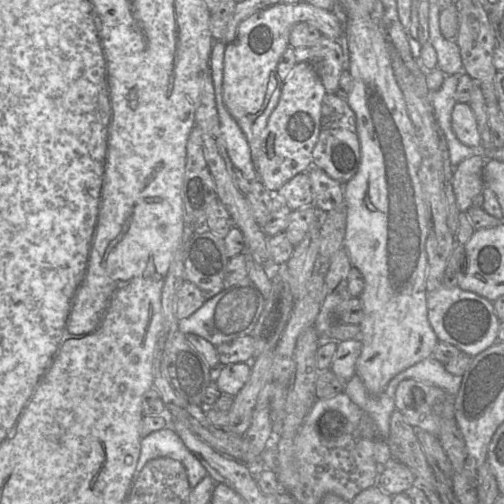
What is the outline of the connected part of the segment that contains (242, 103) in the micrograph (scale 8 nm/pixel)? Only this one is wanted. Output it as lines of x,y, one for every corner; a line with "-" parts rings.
304,2
294,5
277,3
242,21
236,39
225,47
223,103
247,139
256,171
262,134
281,95
282,80
278,77
277,65
289,47
289,36
293,26
301,22
313,25
323,37
329,39
337,40
341,34
340,22
333,11

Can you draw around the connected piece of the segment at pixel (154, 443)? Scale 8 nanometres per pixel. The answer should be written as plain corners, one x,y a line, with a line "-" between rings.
168,426
141,439
140,455
131,487
145,464
160,457
168,457
181,462
185,467
191,488
208,476
201,462
187,449
178,434

